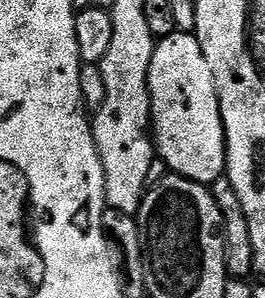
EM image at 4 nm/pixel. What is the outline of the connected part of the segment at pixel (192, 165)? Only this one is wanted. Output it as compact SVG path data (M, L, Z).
M177 31L156 44L147 86L158 160L176 177L214 186L227 168L227 140L213 71L209 71L209 63L205 63L201 43L194 32Z

